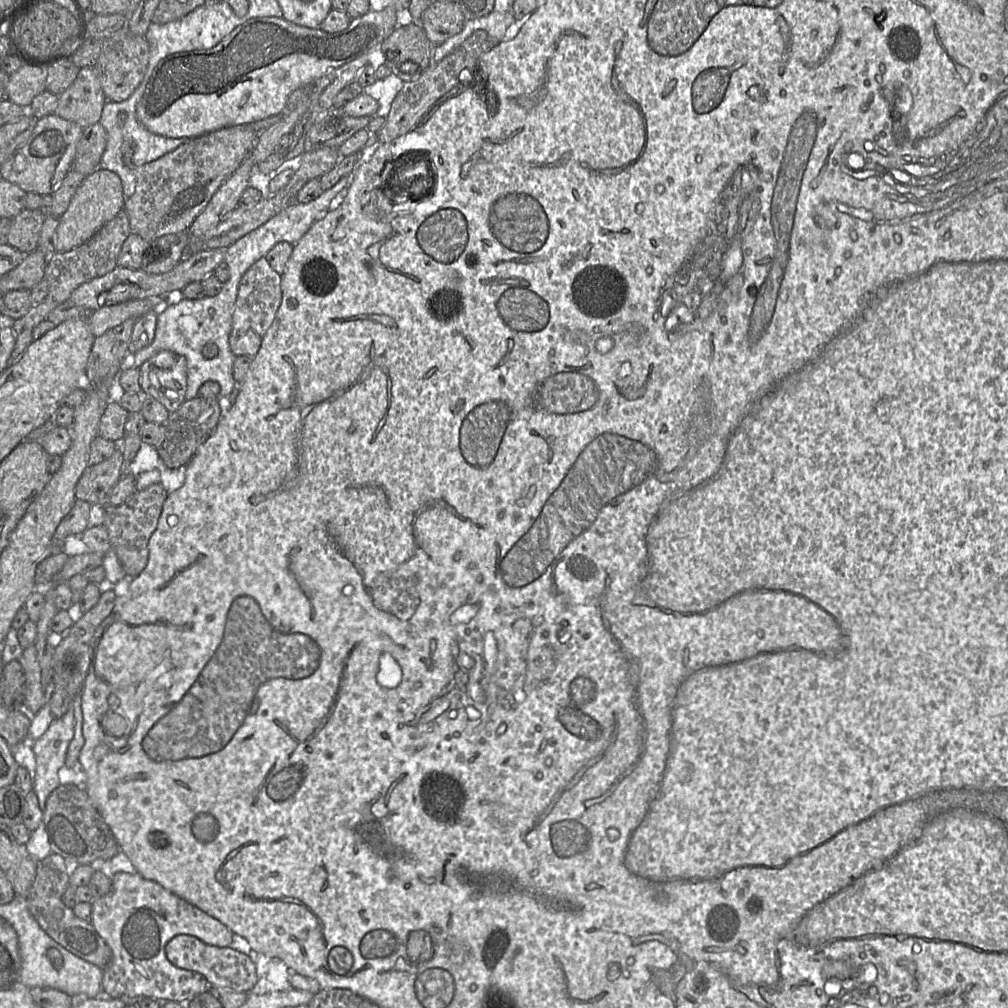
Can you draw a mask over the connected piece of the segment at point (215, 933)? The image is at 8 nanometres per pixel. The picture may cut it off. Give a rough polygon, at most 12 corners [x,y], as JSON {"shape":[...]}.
{"shape":[[137,872],[92,902],[112,951],[102,996],[185,1004],[202,974],[173,965],[179,934],[229,947],[218,919]]}

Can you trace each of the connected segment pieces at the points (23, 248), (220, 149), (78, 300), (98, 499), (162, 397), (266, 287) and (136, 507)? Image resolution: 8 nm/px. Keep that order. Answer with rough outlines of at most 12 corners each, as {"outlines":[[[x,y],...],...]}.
{"outlines":[[[24,209],[2,242],[27,255],[38,249],[47,216]],[[282,118],[191,138],[145,164],[125,202],[150,243],[188,230]],[[214,248],[150,274],[116,267],[69,297],[87,311],[148,297],[176,299],[224,261]],[[120,447],[88,466],[76,485],[76,499],[105,507],[123,475]],[[162,350],[140,369],[141,392],[169,413],[185,401],[185,357]],[[263,257],[239,283],[229,335],[254,357],[276,317],[281,275]],[[161,482],[106,509],[110,549],[130,577],[148,543],[168,493]]]}

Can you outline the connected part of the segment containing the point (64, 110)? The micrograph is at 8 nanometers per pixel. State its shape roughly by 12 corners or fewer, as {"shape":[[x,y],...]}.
{"shape":[[95,67],[58,95],[54,114],[86,128],[106,101]]}

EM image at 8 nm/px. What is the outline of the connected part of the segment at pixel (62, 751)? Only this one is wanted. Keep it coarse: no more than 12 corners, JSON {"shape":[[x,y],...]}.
{"shape":[[74,708],[33,744],[32,791],[42,811],[60,785],[73,736]]}

